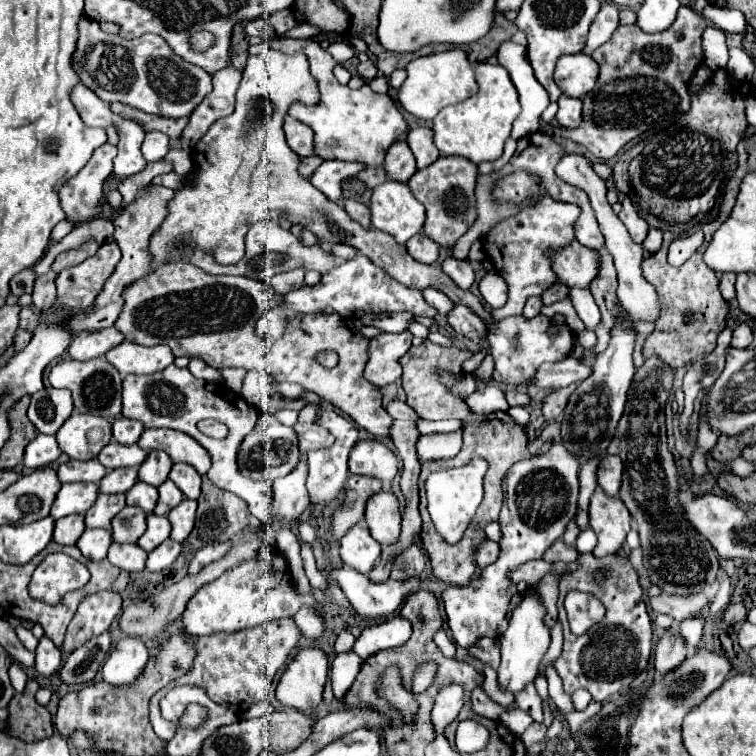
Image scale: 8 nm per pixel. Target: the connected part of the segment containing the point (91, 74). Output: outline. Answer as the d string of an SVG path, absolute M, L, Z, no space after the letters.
M86 16L78 22L78 42L72 54L72 68L80 82L100 100L108 104L122 102L146 114L164 118L190 116L190 112L212 90L212 78L202 68L174 56L162 38L146 34L136 40L124 40L120 36L102 32L98 22Z

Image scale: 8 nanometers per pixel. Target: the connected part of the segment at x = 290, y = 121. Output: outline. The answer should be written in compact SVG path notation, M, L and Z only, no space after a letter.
M286 116L284 120L284 132L286 132L286 142L288 146L300 156L300 158L308 158L314 156L314 138L312 138L312 130L308 126L304 126L302 122Z

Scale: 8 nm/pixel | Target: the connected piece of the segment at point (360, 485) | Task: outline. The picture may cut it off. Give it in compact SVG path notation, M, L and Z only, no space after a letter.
M350 476L346 484L346 498L342 506L332 516L332 532L342 538L346 530L364 518L364 508L368 496L382 490L382 482L368 476Z

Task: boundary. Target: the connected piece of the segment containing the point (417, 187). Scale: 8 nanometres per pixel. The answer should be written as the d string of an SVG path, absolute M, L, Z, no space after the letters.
M440 156L434 164L430 164L424 170L418 170L408 180L412 194L426 208L424 234L428 238L432 238L436 244L450 248L472 226L472 222L476 218L476 208L474 208L476 176L478 176L478 168L474 162L460 158L460 156Z

